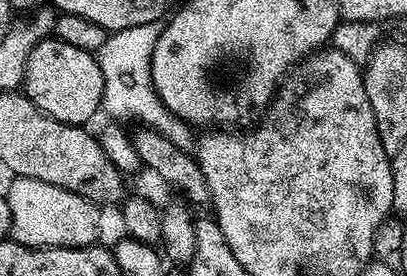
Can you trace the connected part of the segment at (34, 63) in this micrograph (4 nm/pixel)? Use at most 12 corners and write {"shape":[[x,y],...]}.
{"shape":[[51,37],[28,57],[24,93],[56,121],[102,107],[91,52]]}

